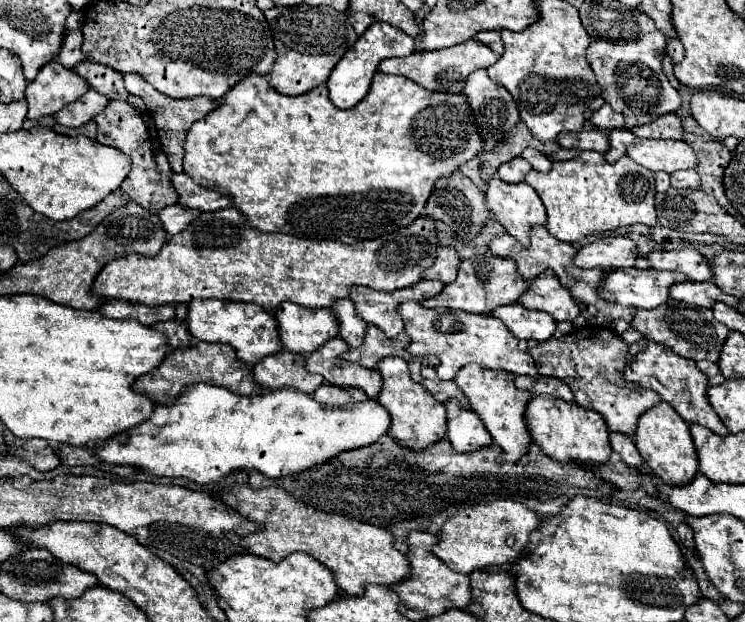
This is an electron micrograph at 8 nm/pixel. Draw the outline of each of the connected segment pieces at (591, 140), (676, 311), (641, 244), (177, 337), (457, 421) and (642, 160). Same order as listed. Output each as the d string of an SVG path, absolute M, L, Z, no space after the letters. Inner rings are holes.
M579 130L579 132L563 132L563 134L581 134L581 150L597 150L605 154L609 150L609 132L607 130Z
M675 300L663 304L655 310L637 310L637 314L629 326L639 330L645 338L655 340L655 342L671 348L673 352L677 352L683 358L711 360L711 362L717 362L721 346L729 334L727 326L717 322L709 308L687 306L687 304L675 302Z
M633 236L633 240L635 240L635 244L637 244L639 256L645 256L645 254L649 254L651 250L659 250L659 248L661 248L657 242L653 242L653 240L645 238L645 236Z
M169 320L169 322L163 322L163 324L155 324L153 328L157 332L161 332L161 334L167 336L171 350L191 344L191 334L185 334L185 322L173 322L173 320Z
M457 400L445 402L445 410L447 410L447 436L455 452L475 452L493 442L491 434L487 432L487 428L473 410L461 408Z
M639 140L627 148L627 156L631 156L641 166L657 172L675 172L697 166L697 152L685 140Z

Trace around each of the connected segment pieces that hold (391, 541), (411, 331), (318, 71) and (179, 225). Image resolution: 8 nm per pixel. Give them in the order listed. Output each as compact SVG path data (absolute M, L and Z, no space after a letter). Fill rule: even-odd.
M229 486L225 492L219 494L225 502L233 500L233 508L239 510L243 516L247 516L251 522L265 524L259 534L251 534L243 538L243 546L247 546L249 552L271 558L273 562L281 562L285 556L293 552L307 552L313 558L317 558L321 564L325 564L335 574L335 582L339 584L339 590L349 596L365 594L367 584L379 584L379 586L393 586L401 580L407 580L411 574L411 564L403 552L395 548L395 536L379 526L363 526L363 522L347 522L341 514L327 514L321 510L315 510L311 506L303 506L303 502L295 502L285 490L279 490L275 486L263 488L263 490L251 490L251 486Z
M403 302L397 308L399 316L405 322L405 332L409 336L407 352L411 356L427 356L433 354L441 360L435 368L441 380L453 380L457 370L467 364L479 364L491 370L507 370L515 376L531 376L537 378L539 372L531 354L521 352L517 348L517 338L507 330L499 318L491 314L469 314L461 310L443 310L443 308L423 308L419 302Z
M299 4L293 8L273 6L271 10L265 10L265 18L273 32L275 50L277 50L277 58L269 74L269 84L277 92L287 96L299 96L323 84L329 78L333 66L357 40L357 34L349 24L347 14L337 12L329 6L321 6L321 8L313 8L307 4Z
M173 204L173 206L159 210L159 220L161 220L167 236L179 234L197 216L199 216L199 210L189 210L189 208L183 208L179 204Z

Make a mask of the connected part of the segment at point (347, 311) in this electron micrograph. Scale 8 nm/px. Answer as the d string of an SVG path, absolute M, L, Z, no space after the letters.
M343 298L343 300L335 300L329 308L339 322L339 338L345 340L349 348L361 346L367 324L361 318L357 318L353 310L353 302L349 298Z

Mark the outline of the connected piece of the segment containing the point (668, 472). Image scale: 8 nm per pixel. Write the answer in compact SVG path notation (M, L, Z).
M659 402L657 406L649 408L637 424L637 430L633 434L635 446L645 462L645 466L659 476L665 484L687 484L695 474L697 474L697 452L693 446L693 438L689 434L687 422L667 406L667 402Z

